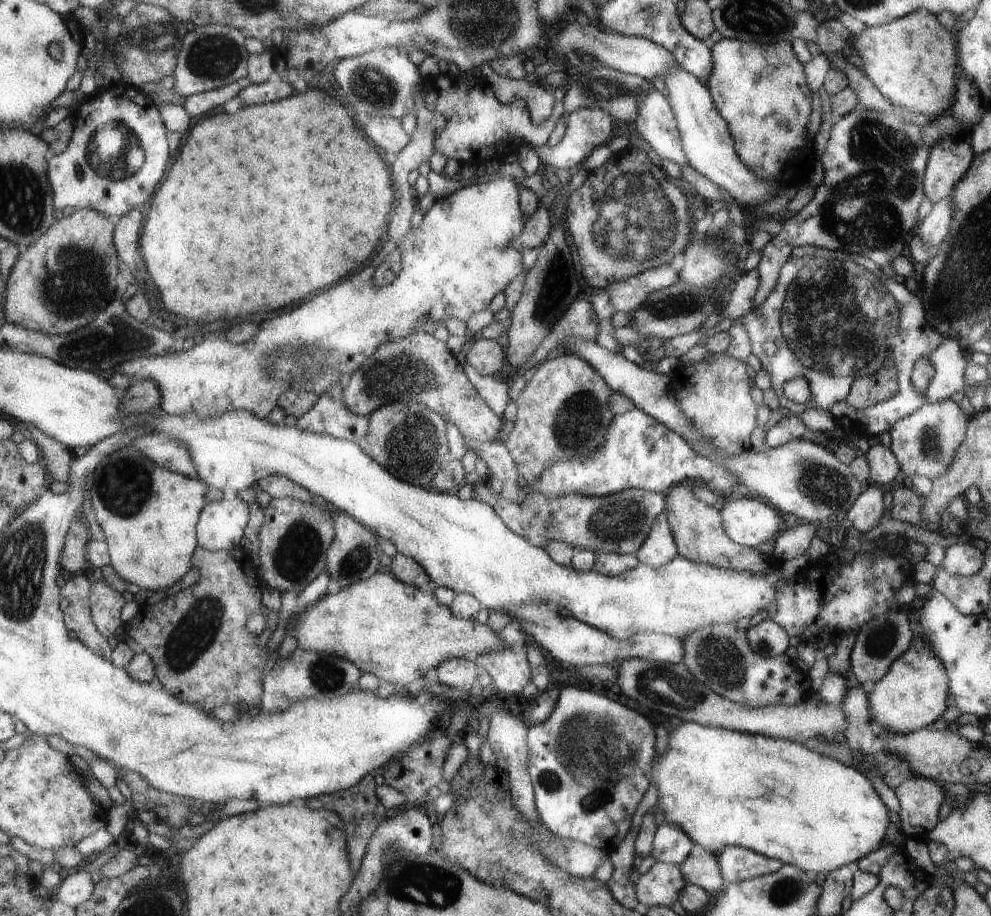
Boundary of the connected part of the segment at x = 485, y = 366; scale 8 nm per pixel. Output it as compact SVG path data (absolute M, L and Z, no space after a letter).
M470 339L471 348L466 354L467 361L477 374L481 376L495 376L495 373L503 366L505 352L495 339Z

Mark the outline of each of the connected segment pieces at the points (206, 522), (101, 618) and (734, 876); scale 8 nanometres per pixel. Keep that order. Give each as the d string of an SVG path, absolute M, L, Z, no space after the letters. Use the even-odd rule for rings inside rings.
M224 495L220 500L208 502L198 522L199 547L233 549L245 536L249 518L249 503L237 495Z
M90 578L92 586L91 610L93 622L97 630L101 631L107 638L115 637L117 628L125 626L121 621L121 610L128 601L128 595L119 593L109 586L109 582Z
M735 845L724 846L716 854L717 866L724 883L743 882L775 872L784 864L762 854Z

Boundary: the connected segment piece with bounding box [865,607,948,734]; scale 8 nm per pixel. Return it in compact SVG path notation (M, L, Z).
M917 607L913 612L907 613L907 620L909 620L909 626L911 627L911 644L909 648L893 661L893 664L889 666L885 676L880 678L875 684L866 688L866 709L868 718L871 722L875 722L879 728L887 728L892 732L903 732L903 734L909 734L909 732L915 732L925 726L930 727L946 709L945 702L947 702L947 676L945 676L945 670L943 666L939 664L937 658L933 658L929 654L929 650L923 646L923 640L919 638L919 628L915 624L915 612L919 608Z

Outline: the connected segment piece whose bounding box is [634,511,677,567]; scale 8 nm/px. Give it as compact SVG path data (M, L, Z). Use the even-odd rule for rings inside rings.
M661 511L656 515L643 544L636 550L634 556L638 563L653 567L669 562L675 555L677 555L676 546L665 520L665 512Z

